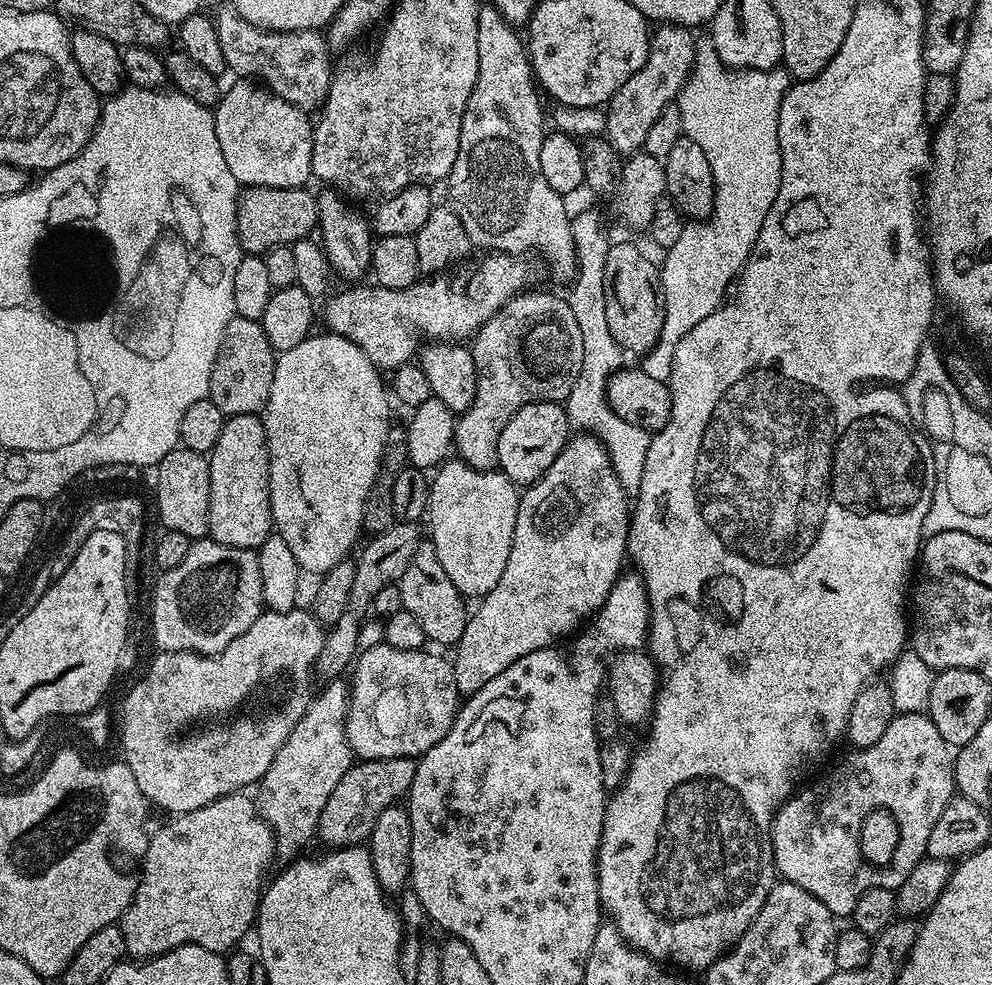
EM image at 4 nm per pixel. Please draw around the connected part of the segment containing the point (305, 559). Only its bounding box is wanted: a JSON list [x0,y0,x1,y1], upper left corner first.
[262,331,390,574]

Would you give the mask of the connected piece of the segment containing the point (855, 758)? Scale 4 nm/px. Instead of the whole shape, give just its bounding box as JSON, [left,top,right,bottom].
[772,712,957,918]

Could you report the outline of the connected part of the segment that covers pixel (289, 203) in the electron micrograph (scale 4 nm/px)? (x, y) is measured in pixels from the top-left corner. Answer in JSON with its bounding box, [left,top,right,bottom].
[236,186,319,254]

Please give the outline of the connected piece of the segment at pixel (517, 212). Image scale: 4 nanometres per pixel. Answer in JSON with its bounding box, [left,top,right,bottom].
[446,2,577,277]

